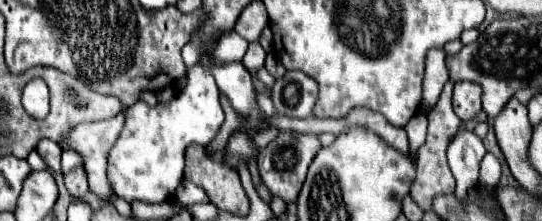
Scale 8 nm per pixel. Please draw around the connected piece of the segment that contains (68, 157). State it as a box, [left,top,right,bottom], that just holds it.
[61,150,83,174]

